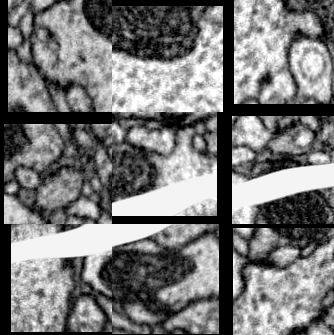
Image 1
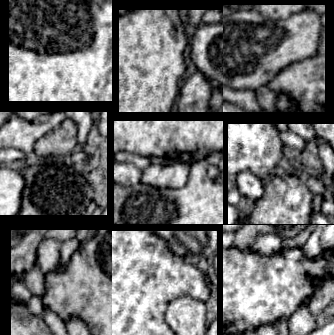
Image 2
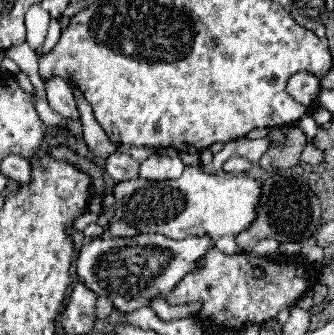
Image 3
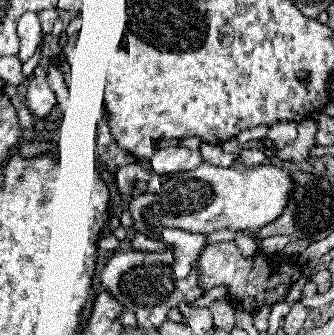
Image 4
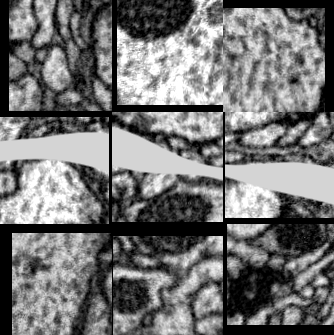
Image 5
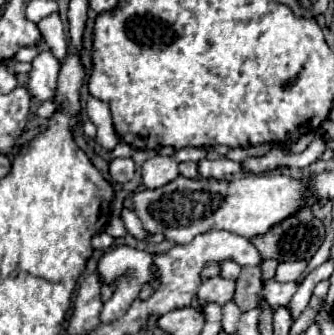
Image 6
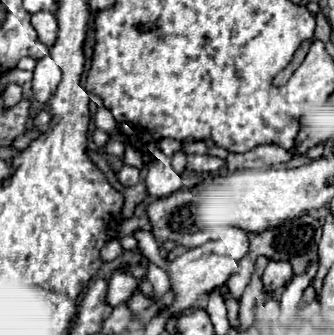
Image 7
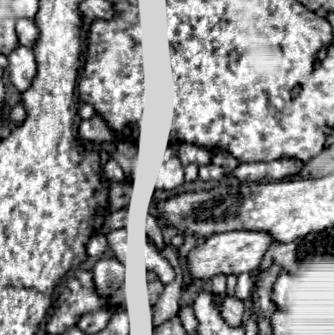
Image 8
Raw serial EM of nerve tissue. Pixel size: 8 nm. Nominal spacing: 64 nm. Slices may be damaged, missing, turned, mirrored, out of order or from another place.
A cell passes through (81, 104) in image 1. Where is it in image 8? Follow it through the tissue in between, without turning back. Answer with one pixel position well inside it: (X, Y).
(22, 64)

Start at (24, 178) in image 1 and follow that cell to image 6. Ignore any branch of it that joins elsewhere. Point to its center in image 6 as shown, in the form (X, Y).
(0, 165)

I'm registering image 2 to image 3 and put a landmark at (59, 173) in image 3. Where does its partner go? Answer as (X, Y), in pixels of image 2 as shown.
(287, 185)

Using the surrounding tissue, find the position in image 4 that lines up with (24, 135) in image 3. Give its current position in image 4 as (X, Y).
(5, 143)

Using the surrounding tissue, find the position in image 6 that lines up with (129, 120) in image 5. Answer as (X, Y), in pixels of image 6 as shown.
(129, 138)

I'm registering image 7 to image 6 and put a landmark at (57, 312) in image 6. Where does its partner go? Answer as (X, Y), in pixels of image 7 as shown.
(62, 319)

